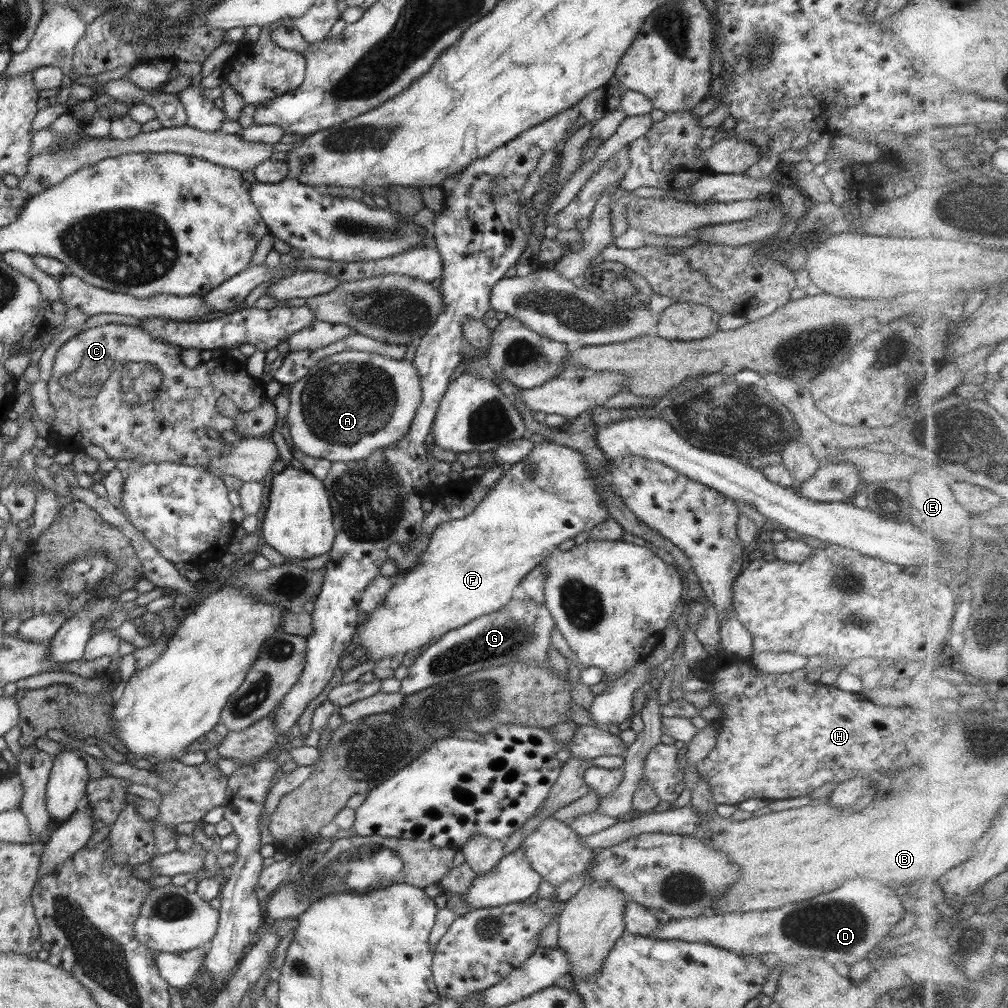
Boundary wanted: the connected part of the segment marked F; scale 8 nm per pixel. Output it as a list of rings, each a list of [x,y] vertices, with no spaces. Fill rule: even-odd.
[[[549,441],[535,443],[527,457],[502,474],[471,514],[437,524],[419,559],[409,570],[391,577],[391,587],[385,593],[383,603],[369,612],[363,622],[356,624],[352,642],[356,647],[355,655],[365,652],[367,660],[385,664],[395,655],[402,656],[434,637],[498,611],[507,604],[513,588],[519,586],[531,569],[541,564],[547,553],[557,550],[557,545],[567,538],[588,532],[609,518],[609,512],[601,504],[601,495],[594,490],[594,473],[588,467],[585,458],[571,448]],[[525,466],[537,466],[535,478],[527,480]]]

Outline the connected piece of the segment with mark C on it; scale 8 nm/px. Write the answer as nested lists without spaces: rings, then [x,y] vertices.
[[[106,323],[104,325],[99,325],[86,329],[85,332],[78,332],[76,336],[73,336],[67,340],[62,346],[58,348],[55,355],[55,362],[53,362],[53,367],[51,370],[51,378],[47,382],[47,393],[49,396],[49,403],[55,411],[54,419],[52,424],[49,425],[48,437],[55,439],[57,445],[59,445],[59,450],[69,450],[71,453],[76,454],[76,452],[81,452],[84,446],[88,444],[94,444],[95,446],[100,446],[108,458],[113,461],[116,460],[129,460],[133,461],[133,467],[139,468],[144,466],[145,463],[160,463],[160,462],[179,462],[179,464],[191,465],[194,467],[205,466],[209,460],[215,460],[215,458],[221,458],[221,456],[227,456],[231,452],[231,445],[223,443],[222,441],[209,438],[207,433],[207,428],[214,428],[218,433],[234,428],[234,423],[231,419],[221,416],[215,408],[215,402],[219,396],[225,396],[237,407],[238,411],[250,412],[251,410],[258,408],[264,401],[269,401],[266,397],[264,390],[264,384],[255,378],[251,378],[246,374],[245,364],[237,362],[230,356],[225,354],[216,354],[205,356],[203,363],[193,369],[187,369],[180,362],[180,353],[182,350],[172,346],[171,344],[164,344],[156,340],[155,337],[150,336],[145,329],[141,329],[138,326]]]

